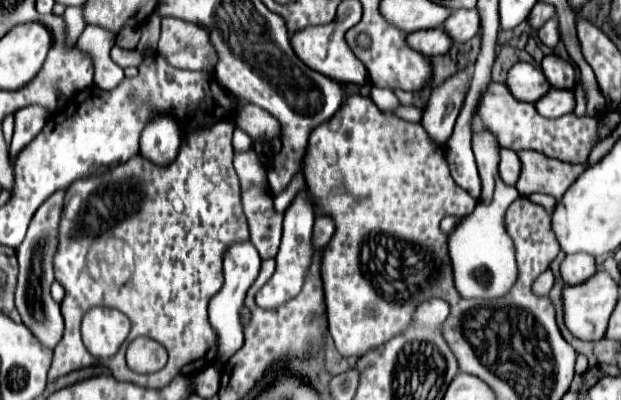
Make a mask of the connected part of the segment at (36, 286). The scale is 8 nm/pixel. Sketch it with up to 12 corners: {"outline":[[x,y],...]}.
{"outline":[[64,190],[18,246],[16,310],[44,344],[64,332],[52,300]]}

